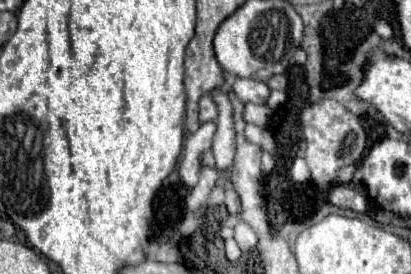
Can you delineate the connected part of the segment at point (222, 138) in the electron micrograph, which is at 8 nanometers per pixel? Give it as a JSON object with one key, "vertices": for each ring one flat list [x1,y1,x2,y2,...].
{"vertices":[[212,92,212,100,218,104,218,120,216,120,216,134,212,140,212,154,216,160,216,168,228,172,234,164,236,154,236,130,234,130,234,108,228,94]]}

